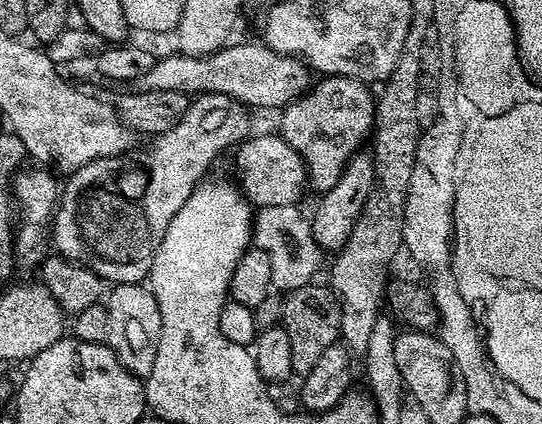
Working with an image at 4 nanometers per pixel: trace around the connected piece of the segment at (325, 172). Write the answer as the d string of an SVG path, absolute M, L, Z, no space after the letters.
M328 76L309 94L301 93L283 107L279 137L300 154L307 181L317 192L334 188L352 155L369 141L376 121L374 94L363 81L352 77Z

